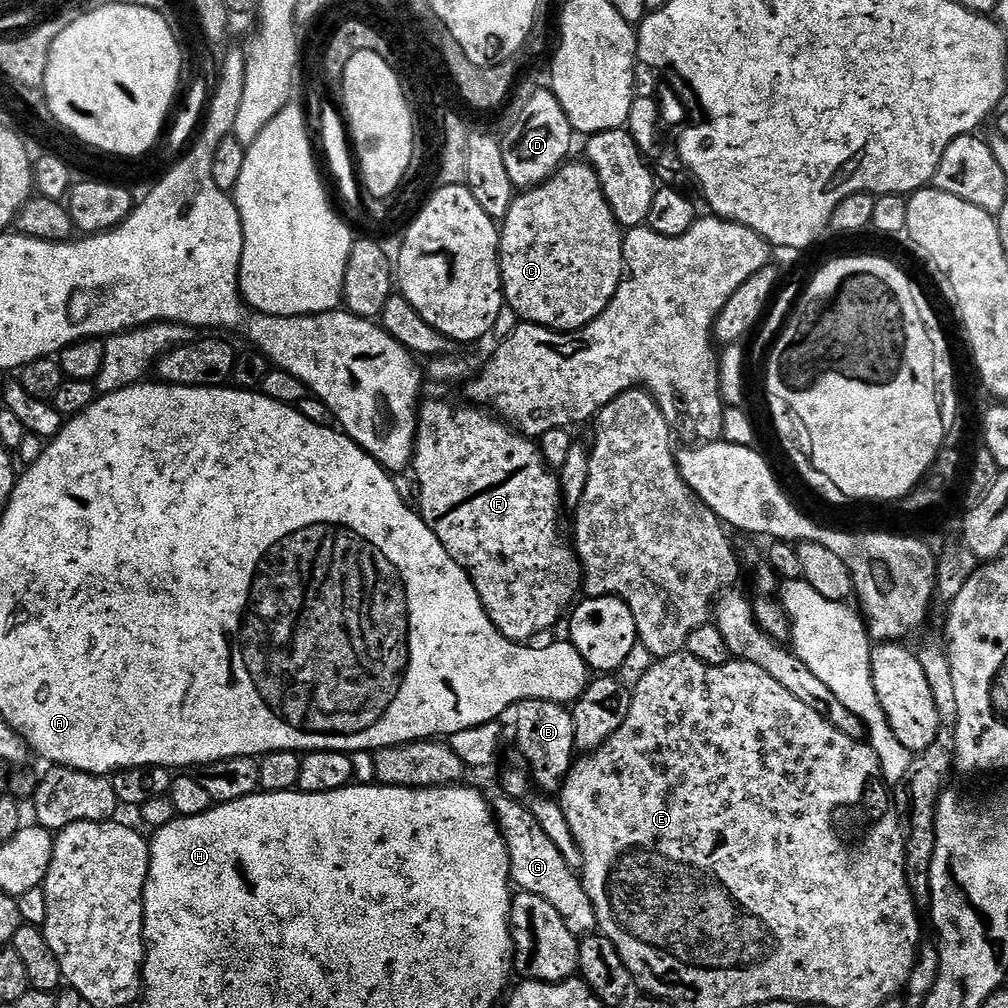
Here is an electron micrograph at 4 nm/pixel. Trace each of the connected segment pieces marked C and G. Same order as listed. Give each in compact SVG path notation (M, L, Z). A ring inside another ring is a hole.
M581 162L581 164L572 163L565 163L564 167L559 168L545 184L539 184L536 188L521 191L516 199L512 201L506 218L499 225L500 277L504 283L504 299L507 307L515 312L521 321L548 328L551 332L576 334L579 333L581 328L585 328L590 321L597 320L602 314L602 310L606 310L606 306L611 302L618 290L620 281L626 275L626 269L624 267L624 232L620 227L620 223L614 218L614 210L610 206L610 202L606 202L604 191L598 182L598 174L592 169L591 164L587 162Z
M505 794L498 796L497 800L491 801L492 814L508 847L513 885L519 891L529 892L550 902L550 906L558 910L562 922L566 922L566 926L577 938L595 933L597 926L594 906L586 894L584 881L578 875L577 869L571 868L566 859L562 858L558 847L554 846L549 835L542 830L527 803Z

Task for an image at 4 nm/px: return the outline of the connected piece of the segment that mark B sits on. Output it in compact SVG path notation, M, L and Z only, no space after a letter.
M523 700L512 705L511 716L516 748L520 751L521 758L528 763L526 772L531 783L536 788L540 787L541 793L559 793L578 752L574 742L574 718L571 711L565 705L549 700Z

